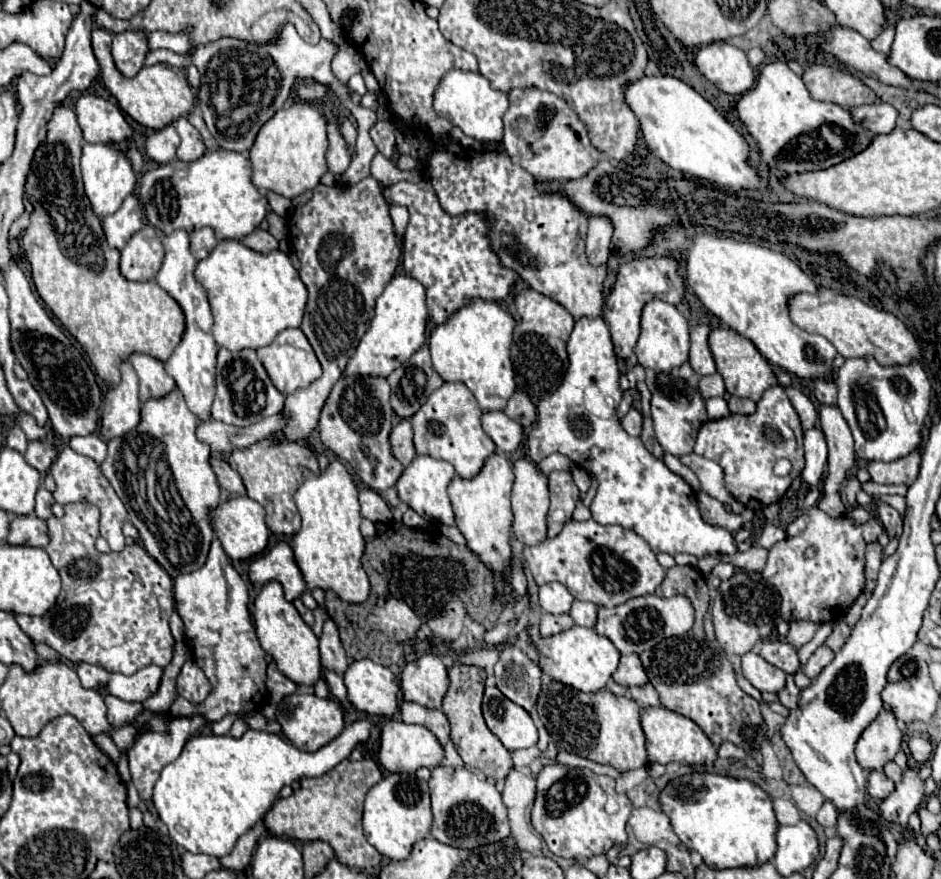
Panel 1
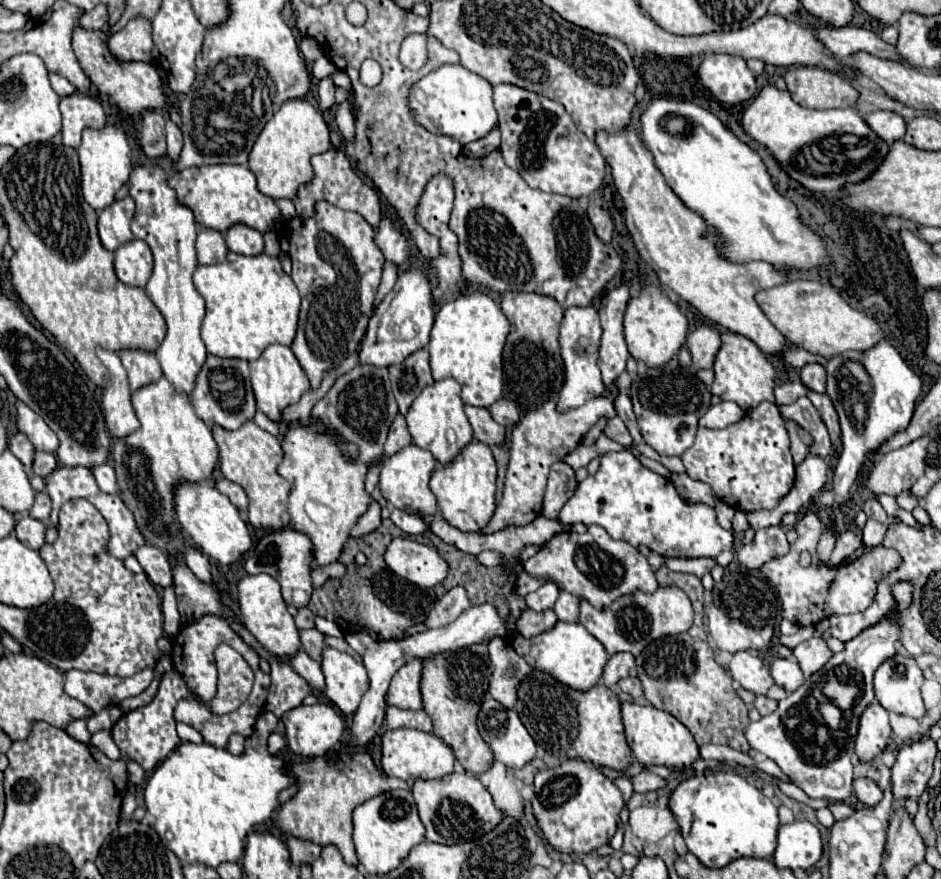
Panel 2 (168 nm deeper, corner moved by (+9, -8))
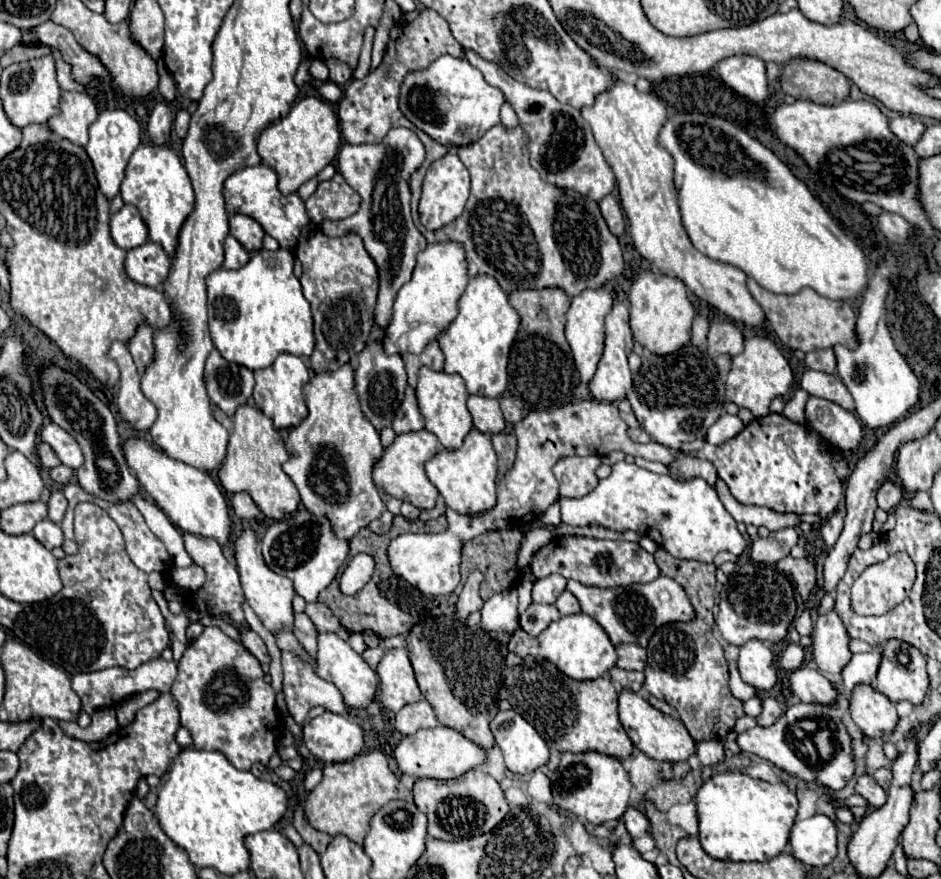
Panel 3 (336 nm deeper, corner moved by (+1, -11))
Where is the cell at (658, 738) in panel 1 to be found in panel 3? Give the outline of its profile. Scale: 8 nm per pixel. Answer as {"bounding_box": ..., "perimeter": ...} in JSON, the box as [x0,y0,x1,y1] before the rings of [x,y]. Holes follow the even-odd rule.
{"bounding_box":[619,688,695,762],"perimeter":[[[623,688],[619,692],[619,720],[621,720],[627,736],[631,738],[631,742],[653,760],[679,762],[679,760],[687,760],[689,756],[695,754],[695,742],[689,736],[689,732],[681,720],[655,710],[645,698],[641,698],[635,692],[629,692],[627,688]]]}

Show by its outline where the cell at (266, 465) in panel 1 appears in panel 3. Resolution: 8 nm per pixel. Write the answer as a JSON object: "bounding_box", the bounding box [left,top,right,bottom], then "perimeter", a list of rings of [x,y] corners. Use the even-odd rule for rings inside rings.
{"bounding_box":[213,404,301,520],"perimeter":[[[243,404],[241,408],[237,408],[233,418],[225,416],[221,408],[213,406],[213,416],[229,432],[227,454],[217,472],[221,486],[231,488],[231,492],[247,492],[267,518],[283,520],[285,516],[293,514],[301,498],[295,484],[281,468],[281,464],[287,460],[287,452],[285,452],[281,434],[273,428],[273,422],[259,408],[249,404]]]}

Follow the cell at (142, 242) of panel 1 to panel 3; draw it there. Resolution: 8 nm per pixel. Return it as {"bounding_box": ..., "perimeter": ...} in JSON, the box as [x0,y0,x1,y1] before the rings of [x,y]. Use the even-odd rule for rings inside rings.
{"bounding_box":[125,242,171,286],"perimeter":[[[145,242],[137,248],[131,248],[125,258],[125,270],[131,280],[145,286],[159,286],[171,268],[167,252],[157,242]]]}

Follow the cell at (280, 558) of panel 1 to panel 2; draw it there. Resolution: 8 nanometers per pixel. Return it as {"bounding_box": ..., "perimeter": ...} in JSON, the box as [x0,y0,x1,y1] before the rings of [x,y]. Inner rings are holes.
{"bounding_box":[245,527,311,607],"perimeter":[[[285,527],[281,531],[273,531],[269,535],[265,535],[257,547],[255,553],[245,561],[245,571],[249,575],[259,575],[259,573],[267,573],[273,575],[279,585],[281,585],[281,593],[287,605],[297,605],[297,607],[305,607],[309,603],[311,597],[311,541],[307,535],[293,531],[291,527]]]}

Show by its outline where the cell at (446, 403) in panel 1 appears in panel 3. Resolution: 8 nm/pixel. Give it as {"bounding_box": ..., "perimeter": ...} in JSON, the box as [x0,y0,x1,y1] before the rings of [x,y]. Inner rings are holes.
{"bounding_box":[417,368,473,450],"perimeter":[[[421,368],[419,372],[419,384],[417,384],[417,400],[419,400],[419,410],[425,416],[425,428],[433,432],[443,448],[455,450],[463,444],[463,438],[467,432],[473,428],[469,410],[465,406],[469,398],[469,392],[465,388],[465,382],[457,374],[447,374],[447,372],[435,372],[431,368]]]}

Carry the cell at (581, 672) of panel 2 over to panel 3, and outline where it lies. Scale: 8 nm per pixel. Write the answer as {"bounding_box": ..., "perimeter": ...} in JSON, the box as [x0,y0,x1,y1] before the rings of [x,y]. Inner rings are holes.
{"bounding_box":[537,612,617,680],"perimeter":[[[577,612],[573,616],[561,616],[553,624],[549,624],[537,636],[537,640],[539,640],[539,654],[575,680],[599,678],[617,662],[617,652],[607,632],[601,628],[599,622],[595,622],[585,612]]]}

